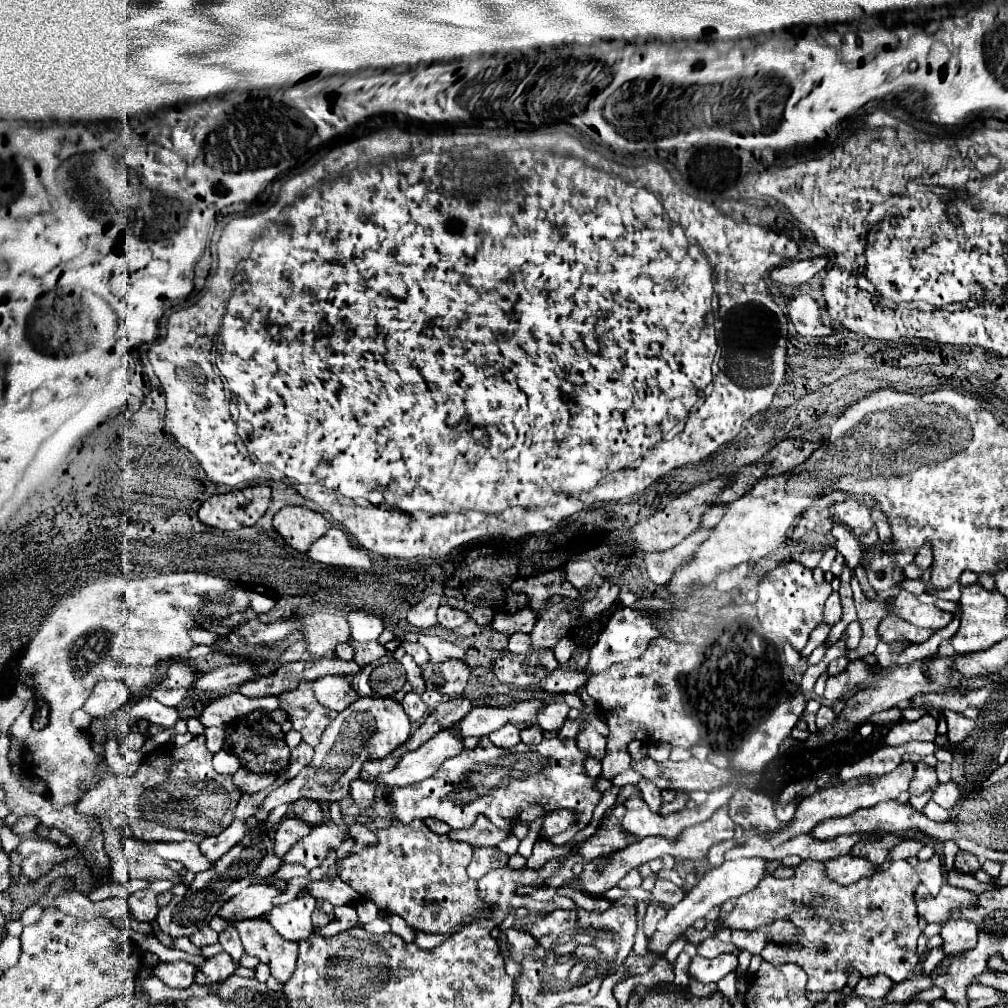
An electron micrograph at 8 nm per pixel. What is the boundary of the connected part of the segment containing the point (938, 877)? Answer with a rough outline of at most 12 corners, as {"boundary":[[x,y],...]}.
{"boundary":[[939,854],[919,862],[921,884],[937,896],[943,884],[943,864]]}

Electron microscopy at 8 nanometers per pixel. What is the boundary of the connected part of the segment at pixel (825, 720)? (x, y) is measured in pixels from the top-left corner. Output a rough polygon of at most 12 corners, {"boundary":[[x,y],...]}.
{"boundary":[[821,706],[815,718],[817,728],[829,726],[835,712],[829,706]]}

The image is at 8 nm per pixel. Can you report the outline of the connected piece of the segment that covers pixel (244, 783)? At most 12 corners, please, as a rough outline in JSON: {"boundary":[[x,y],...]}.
{"boundary":[[247,768],[233,774],[241,794],[257,794],[275,782],[273,774],[253,774]]}

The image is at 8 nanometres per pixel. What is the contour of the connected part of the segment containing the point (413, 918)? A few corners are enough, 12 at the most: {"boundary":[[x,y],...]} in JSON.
{"boundary":[[393,822],[339,878],[411,928],[485,910],[473,848]]}

